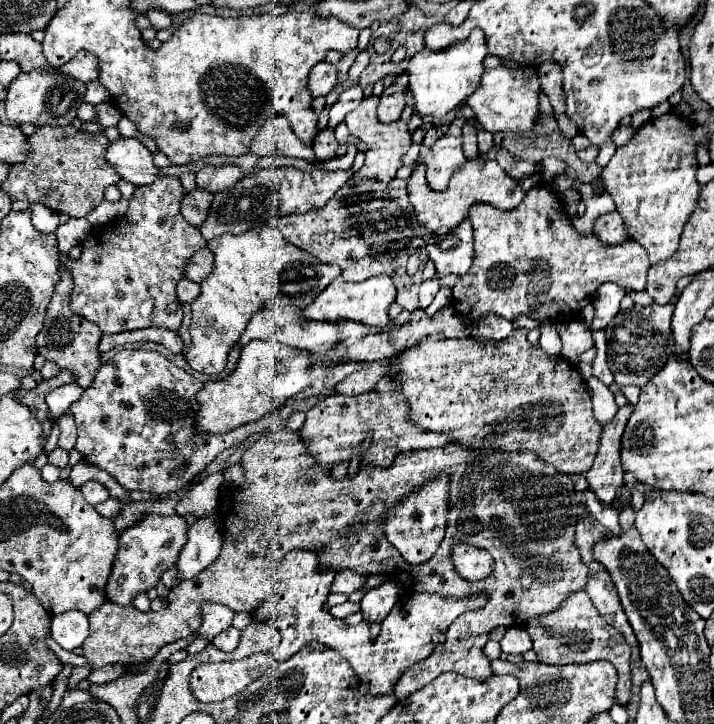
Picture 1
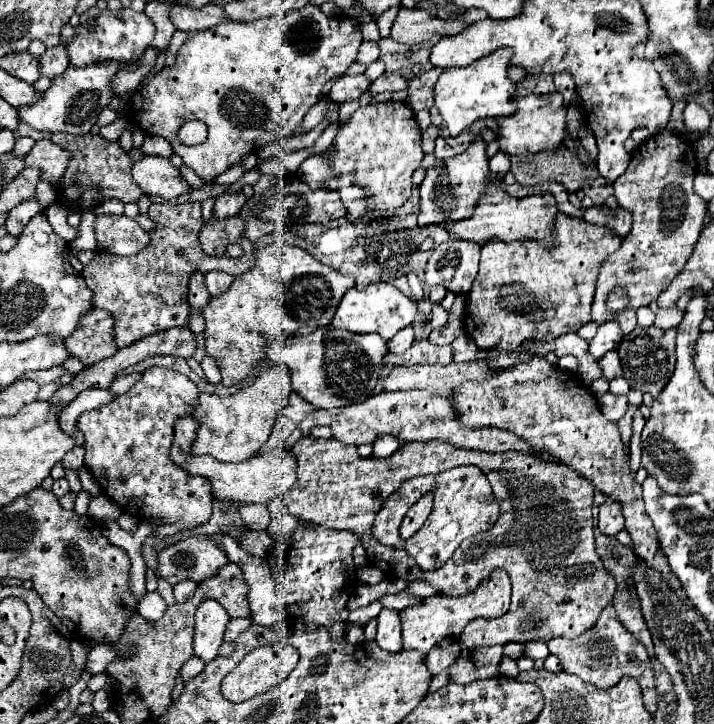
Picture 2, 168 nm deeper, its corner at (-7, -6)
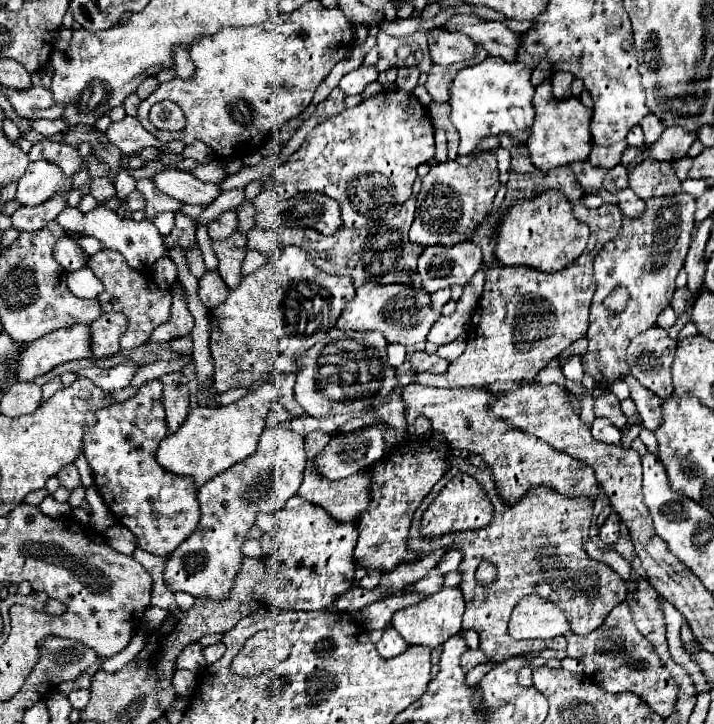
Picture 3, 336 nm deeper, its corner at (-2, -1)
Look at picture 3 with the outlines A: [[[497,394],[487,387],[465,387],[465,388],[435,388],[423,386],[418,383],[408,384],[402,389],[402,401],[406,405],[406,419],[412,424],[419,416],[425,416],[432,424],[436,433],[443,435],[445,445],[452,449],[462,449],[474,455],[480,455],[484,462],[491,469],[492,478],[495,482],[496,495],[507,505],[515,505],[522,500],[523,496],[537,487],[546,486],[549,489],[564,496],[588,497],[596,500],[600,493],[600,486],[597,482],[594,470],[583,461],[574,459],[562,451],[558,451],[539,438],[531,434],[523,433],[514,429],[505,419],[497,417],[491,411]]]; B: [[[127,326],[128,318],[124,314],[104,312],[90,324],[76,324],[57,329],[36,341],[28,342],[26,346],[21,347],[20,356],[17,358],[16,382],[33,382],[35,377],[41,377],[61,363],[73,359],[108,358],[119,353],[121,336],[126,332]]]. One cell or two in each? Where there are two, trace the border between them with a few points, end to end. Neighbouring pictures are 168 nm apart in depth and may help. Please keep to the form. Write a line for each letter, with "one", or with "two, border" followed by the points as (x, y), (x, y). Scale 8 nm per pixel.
A: one
B: two, border (90, 324), (89, 346), (93, 356)

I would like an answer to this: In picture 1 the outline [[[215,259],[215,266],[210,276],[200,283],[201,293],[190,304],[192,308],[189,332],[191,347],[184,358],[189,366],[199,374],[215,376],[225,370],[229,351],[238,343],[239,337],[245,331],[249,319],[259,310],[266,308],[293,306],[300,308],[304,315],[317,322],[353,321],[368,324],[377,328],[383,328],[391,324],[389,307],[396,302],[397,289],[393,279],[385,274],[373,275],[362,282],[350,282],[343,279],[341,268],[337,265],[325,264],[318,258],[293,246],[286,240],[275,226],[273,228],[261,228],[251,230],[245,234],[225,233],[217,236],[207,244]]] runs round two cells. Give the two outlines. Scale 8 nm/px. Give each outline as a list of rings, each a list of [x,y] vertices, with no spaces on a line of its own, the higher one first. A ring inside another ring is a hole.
[[[275,226],[238,235],[225,233],[209,241],[207,247],[213,254],[215,266],[211,275],[206,276],[200,283],[200,295],[190,304],[193,315],[189,326],[191,347],[187,355],[184,355],[194,372],[206,376],[215,376],[225,370],[229,351],[238,343],[249,319],[256,312],[282,306],[293,306],[303,311],[317,299],[317,296],[320,296],[321,292],[325,291],[329,284],[333,283],[333,280],[342,275],[341,268],[337,265],[318,261],[318,258],[309,252],[290,244]]]
[[[385,274],[373,275],[368,280],[362,282],[345,281],[342,276],[333,280],[321,292],[320,296],[303,309],[304,315],[309,319],[317,322],[353,321],[361,324],[368,324],[377,328],[383,328],[391,324],[389,318],[389,307],[396,302],[397,289],[394,286],[393,279]]]

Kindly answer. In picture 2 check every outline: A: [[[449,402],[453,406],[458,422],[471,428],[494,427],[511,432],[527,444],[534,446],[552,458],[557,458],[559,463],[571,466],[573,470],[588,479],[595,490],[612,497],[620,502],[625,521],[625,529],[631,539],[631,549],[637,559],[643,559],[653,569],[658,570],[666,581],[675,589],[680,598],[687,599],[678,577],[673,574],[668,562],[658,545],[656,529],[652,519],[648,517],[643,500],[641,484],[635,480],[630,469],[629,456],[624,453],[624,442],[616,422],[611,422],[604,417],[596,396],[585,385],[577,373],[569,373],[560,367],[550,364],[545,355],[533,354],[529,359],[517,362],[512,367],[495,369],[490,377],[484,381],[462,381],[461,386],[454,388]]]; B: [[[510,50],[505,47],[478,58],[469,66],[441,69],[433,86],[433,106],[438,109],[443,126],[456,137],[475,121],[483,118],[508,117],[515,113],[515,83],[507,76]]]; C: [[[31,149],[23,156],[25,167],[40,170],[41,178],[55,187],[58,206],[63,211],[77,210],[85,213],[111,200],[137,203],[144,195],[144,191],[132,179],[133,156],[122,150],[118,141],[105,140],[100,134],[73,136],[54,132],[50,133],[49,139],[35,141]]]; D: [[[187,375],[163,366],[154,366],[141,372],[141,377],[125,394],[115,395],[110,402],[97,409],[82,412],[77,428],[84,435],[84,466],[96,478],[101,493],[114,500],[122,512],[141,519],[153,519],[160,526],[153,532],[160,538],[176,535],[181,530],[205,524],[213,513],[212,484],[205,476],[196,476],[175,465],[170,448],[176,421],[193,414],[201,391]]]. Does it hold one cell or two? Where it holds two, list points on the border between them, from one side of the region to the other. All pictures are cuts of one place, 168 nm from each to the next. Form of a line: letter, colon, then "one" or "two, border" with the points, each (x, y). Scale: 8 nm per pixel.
A: one
B: one
C: two, border (48, 140), (53, 141), (70, 154), (64, 172), (59, 177), (55, 186)
D: one

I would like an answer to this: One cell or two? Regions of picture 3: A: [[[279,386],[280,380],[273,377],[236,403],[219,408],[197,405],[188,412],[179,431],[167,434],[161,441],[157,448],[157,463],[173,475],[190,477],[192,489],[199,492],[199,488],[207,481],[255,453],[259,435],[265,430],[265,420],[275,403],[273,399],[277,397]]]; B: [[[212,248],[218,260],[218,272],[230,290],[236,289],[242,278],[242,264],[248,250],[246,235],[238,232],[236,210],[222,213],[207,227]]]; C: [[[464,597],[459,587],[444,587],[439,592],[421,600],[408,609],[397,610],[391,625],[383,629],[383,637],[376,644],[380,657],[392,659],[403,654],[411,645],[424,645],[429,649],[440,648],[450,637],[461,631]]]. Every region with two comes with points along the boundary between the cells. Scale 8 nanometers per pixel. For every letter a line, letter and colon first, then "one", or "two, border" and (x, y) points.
A: one
B: two, border (237, 231), (235, 230), (226, 238), (211, 241)
C: two, border (391, 624), (400, 635), (410, 645)

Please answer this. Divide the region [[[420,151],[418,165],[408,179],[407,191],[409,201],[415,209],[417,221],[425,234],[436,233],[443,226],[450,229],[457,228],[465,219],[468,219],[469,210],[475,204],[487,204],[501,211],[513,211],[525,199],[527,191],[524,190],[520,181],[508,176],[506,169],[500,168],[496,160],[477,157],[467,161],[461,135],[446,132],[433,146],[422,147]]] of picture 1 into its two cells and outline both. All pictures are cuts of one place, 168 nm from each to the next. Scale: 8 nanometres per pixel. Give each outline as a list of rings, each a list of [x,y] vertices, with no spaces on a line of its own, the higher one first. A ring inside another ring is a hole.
[[[446,132],[433,146],[422,147],[419,161],[426,169],[426,183],[430,191],[448,190],[453,174],[467,158],[463,149],[461,135]]]
[[[479,157],[468,160],[459,167],[453,174],[448,190],[443,192],[430,191],[426,183],[426,169],[418,163],[408,179],[407,191],[409,201],[415,209],[417,221],[425,234],[436,233],[443,226],[450,229],[457,228],[465,219],[468,219],[469,210],[475,204],[487,204],[501,211],[513,211],[521,205],[521,201],[527,194],[520,181],[508,176],[506,169],[500,168],[496,160]]]

